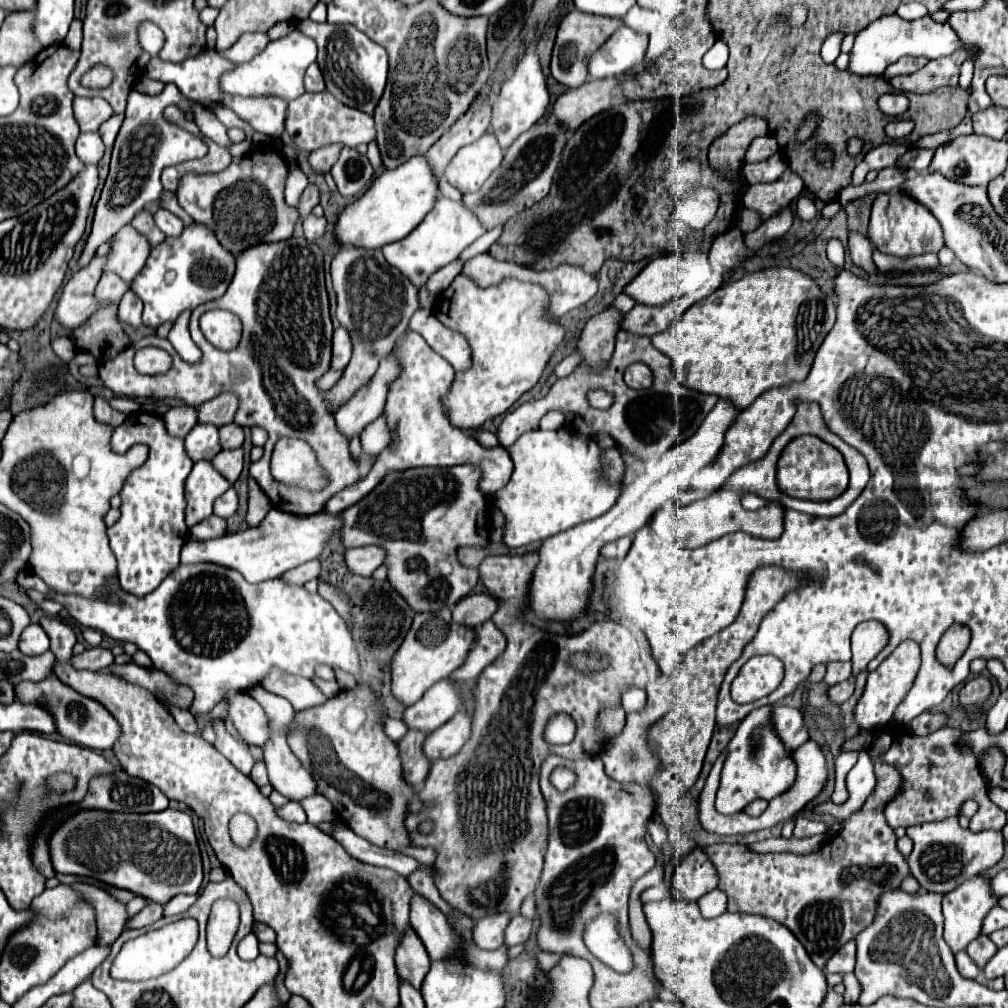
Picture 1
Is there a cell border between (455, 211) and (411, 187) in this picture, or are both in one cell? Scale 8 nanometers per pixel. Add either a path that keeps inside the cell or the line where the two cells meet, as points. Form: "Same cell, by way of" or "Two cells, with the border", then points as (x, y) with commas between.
Two cells, with the border (381, 249), (387, 244), (402, 240), (413, 232), (423, 221), (423, 218), (431, 211), (435, 200), (440, 195)

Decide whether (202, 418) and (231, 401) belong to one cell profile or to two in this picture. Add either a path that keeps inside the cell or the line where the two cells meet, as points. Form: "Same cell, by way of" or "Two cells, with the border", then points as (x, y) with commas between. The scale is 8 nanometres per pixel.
Same cell, by way of (215, 405)

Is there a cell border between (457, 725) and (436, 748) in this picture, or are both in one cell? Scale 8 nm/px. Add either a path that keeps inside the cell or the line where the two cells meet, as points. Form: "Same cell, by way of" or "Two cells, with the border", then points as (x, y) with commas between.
Same cell, by way of (442, 734)

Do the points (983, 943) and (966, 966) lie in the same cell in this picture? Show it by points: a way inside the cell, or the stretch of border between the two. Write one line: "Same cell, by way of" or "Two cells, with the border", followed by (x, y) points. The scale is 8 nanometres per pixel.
Two cells, with the border (966, 951), (966, 953), (971, 957), (971, 960), (973, 960), (973, 962), (975, 962), (975, 964), (980, 969)

